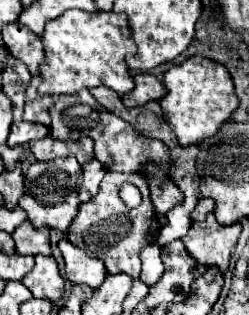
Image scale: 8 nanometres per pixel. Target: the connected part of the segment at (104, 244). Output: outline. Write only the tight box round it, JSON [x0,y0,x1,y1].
[68,173,160,279]

